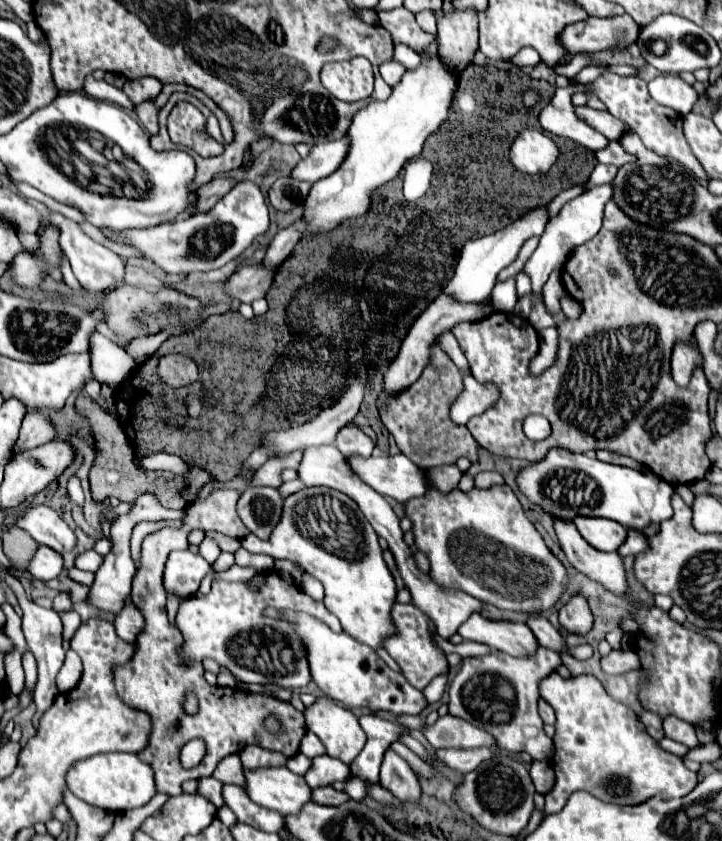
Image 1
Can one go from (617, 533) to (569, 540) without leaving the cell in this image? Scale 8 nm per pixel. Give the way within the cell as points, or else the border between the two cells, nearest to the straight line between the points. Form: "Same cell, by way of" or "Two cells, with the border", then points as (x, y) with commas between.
Two cells, with the border (572, 522), (578, 529), (579, 535), (591, 547), (602, 552), (618, 551)

